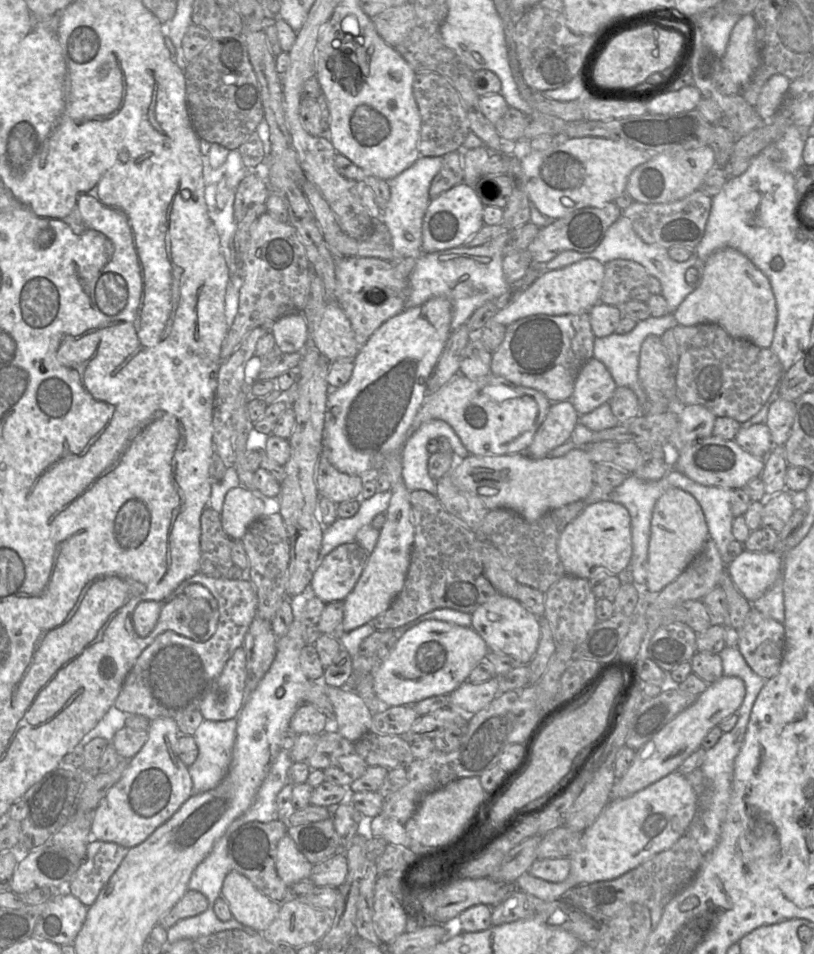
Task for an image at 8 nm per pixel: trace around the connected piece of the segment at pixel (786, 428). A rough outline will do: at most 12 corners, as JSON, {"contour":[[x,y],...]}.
{"contour":[[778,398],[765,424],[773,446],[784,445],[794,423],[796,405]]}

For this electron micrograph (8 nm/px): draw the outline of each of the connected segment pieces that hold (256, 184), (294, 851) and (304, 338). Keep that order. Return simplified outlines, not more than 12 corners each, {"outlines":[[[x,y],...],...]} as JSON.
{"outlines":[[[248,172],[234,199],[239,223],[251,206],[265,204],[270,190],[256,174]],[[288,834],[278,842],[275,865],[288,888],[309,879],[314,866]],[[301,312],[270,326],[281,353],[302,352],[309,327]]]}

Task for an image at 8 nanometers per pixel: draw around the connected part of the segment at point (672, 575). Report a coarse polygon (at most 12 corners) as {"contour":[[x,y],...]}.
{"contour":[[697,500],[656,502],[643,589],[657,595],[709,539]]}

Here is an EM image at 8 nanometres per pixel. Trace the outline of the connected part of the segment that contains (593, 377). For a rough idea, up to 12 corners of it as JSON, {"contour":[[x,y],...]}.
{"contour":[[592,357],[569,399],[579,415],[613,396],[617,385]]}

